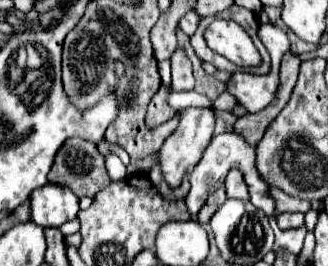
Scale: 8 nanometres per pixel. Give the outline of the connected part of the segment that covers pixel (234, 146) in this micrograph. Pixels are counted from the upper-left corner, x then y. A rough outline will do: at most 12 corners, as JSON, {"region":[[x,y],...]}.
{"region":[[239,134],[213,136],[191,172],[191,220],[237,168],[251,204],[275,218],[275,198],[255,166],[255,146]]}

